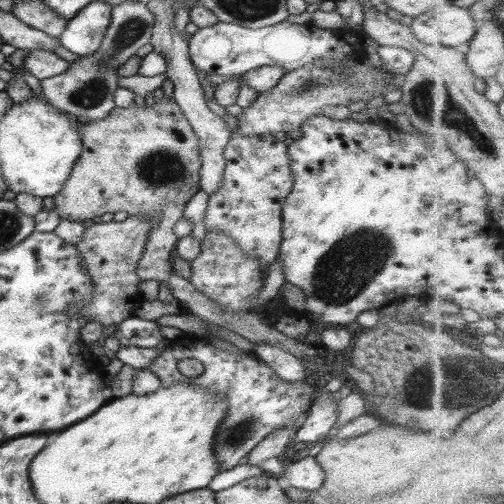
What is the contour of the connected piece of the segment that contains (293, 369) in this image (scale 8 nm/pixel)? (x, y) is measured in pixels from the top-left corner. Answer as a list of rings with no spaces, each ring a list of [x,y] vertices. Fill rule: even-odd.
[[[256,344],[252,353],[263,360],[283,382],[306,381],[305,368],[299,358],[279,346]]]

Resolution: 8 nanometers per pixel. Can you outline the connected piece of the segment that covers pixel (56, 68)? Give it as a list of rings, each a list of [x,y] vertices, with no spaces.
[[[29,49],[23,58],[22,68],[27,70],[30,76],[42,81],[62,73],[68,64],[69,62],[58,57],[52,50]]]

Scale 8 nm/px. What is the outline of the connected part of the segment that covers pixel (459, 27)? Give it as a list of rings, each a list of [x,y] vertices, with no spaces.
[[[450,5],[443,9],[440,7],[429,9],[424,14],[405,22],[408,23],[412,35],[419,42],[429,45],[465,48],[478,32],[478,29],[475,28],[475,18],[473,18],[473,14],[467,8],[458,8]]]

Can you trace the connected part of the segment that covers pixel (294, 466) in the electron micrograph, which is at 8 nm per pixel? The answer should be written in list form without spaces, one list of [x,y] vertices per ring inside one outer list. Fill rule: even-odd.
[[[307,455],[302,459],[291,457],[286,460],[286,469],[281,475],[282,486],[299,490],[317,490],[324,480],[323,469],[317,461]]]

